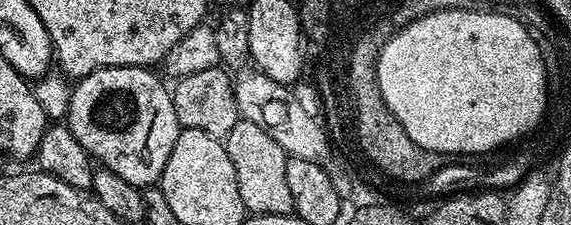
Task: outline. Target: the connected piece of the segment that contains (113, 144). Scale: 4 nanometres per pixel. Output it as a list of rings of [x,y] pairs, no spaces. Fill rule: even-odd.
[[[104,66],[80,79],[72,87],[69,96],[67,125],[75,140],[83,144],[94,163],[115,172],[115,176],[121,176],[127,180],[127,184],[138,188],[160,183],[163,168],[171,156],[171,148],[175,148],[175,140],[183,129],[175,116],[170,87],[165,87],[166,83],[160,77],[157,79],[153,73],[152,69],[144,66]]]

